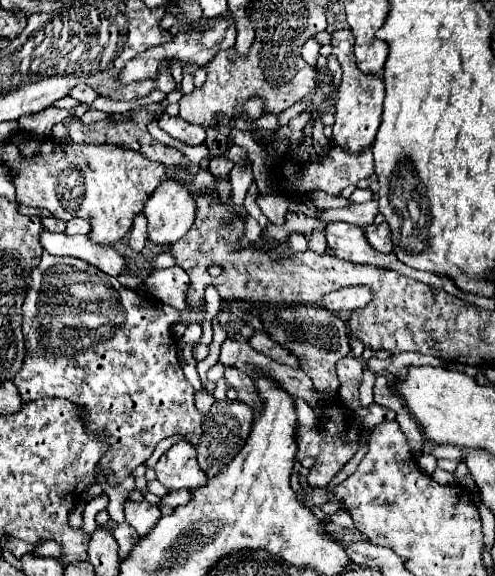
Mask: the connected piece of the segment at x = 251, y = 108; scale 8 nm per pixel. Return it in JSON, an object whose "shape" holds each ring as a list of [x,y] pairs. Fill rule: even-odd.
{"shape":[[[253,97],[253,99],[249,99],[247,103],[245,103],[245,113],[247,113],[247,121],[249,123],[253,123],[261,113],[263,113],[263,101],[261,99],[257,99],[257,97]]]}

